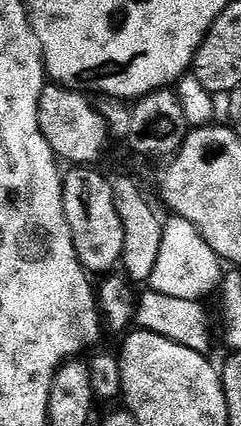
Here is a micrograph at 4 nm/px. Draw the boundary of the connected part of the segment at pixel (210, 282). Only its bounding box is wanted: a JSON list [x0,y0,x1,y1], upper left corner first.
[149,214,225,301]

